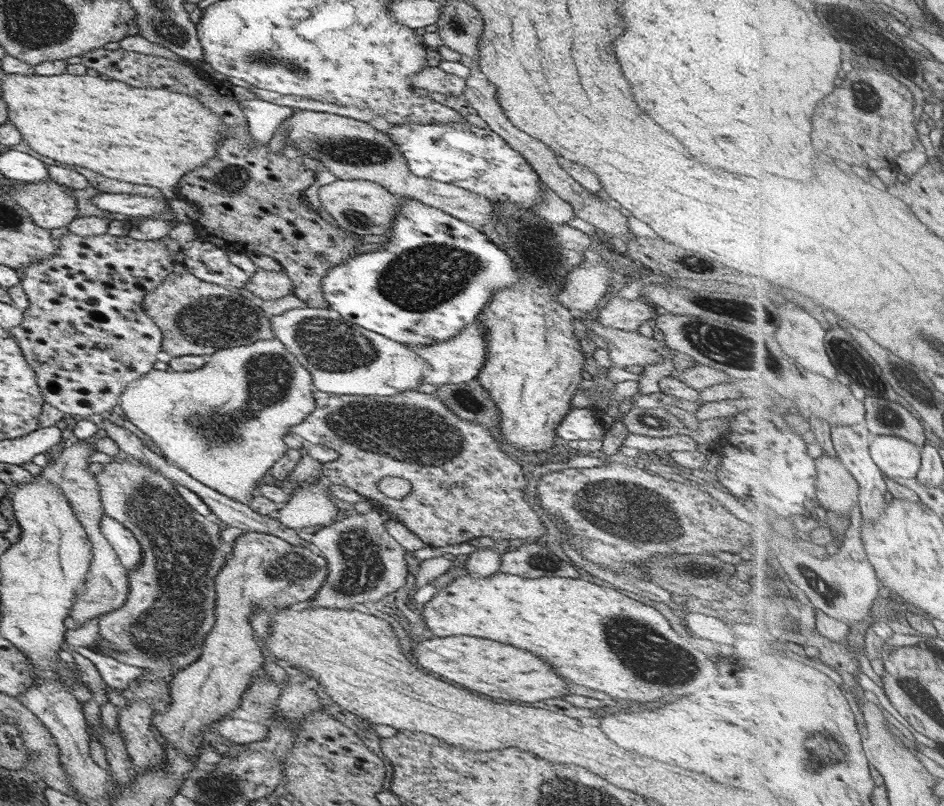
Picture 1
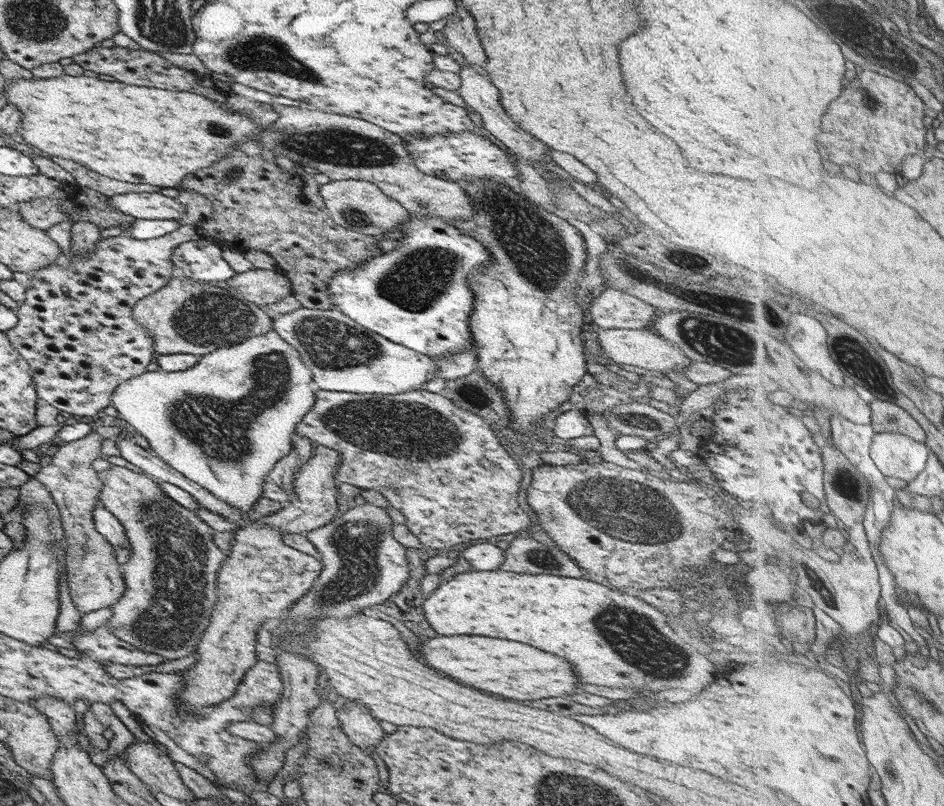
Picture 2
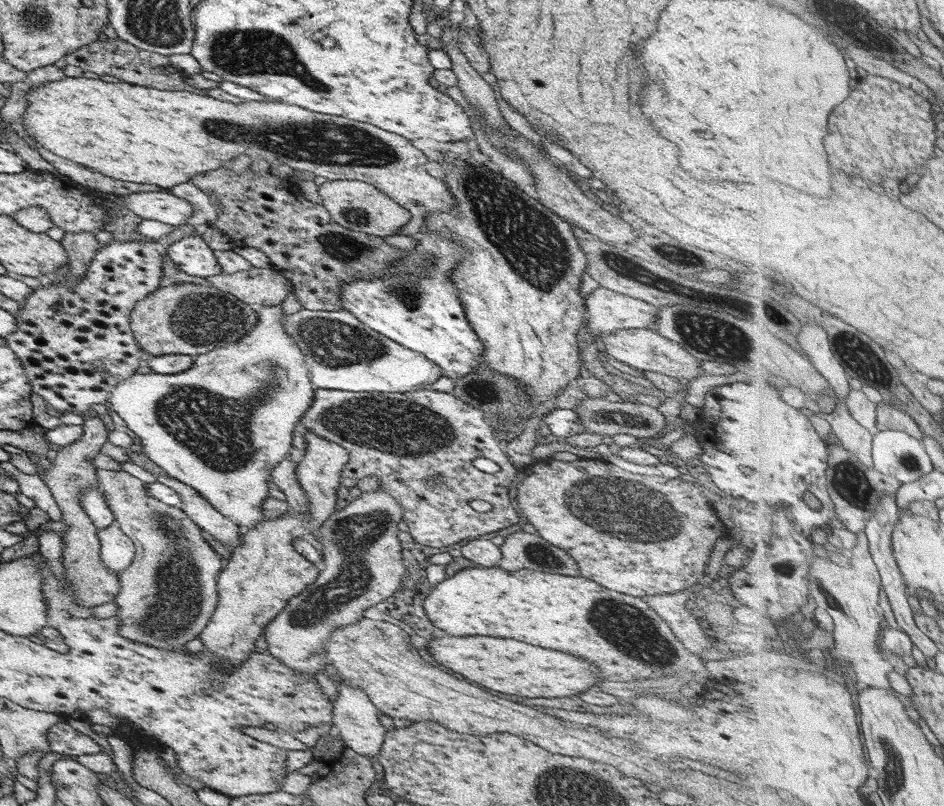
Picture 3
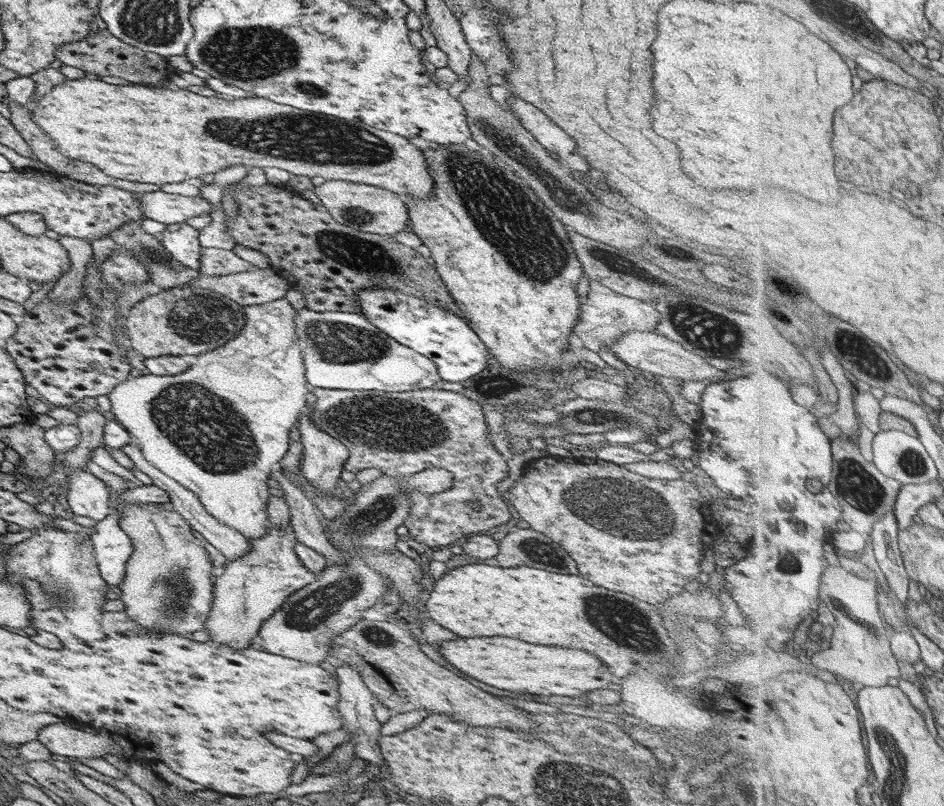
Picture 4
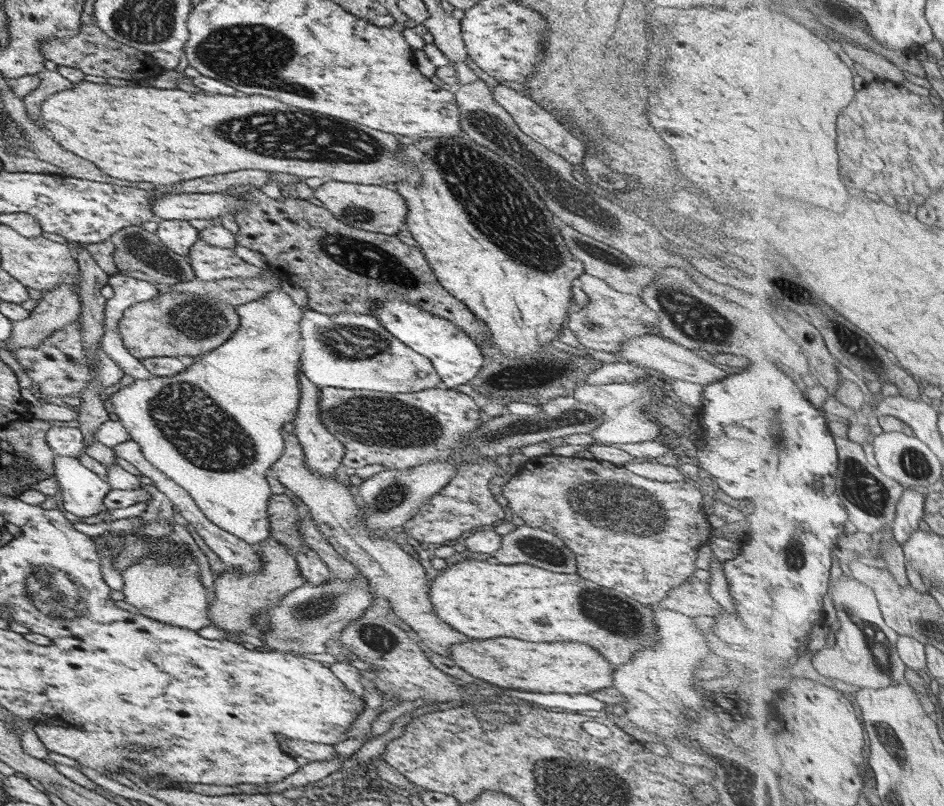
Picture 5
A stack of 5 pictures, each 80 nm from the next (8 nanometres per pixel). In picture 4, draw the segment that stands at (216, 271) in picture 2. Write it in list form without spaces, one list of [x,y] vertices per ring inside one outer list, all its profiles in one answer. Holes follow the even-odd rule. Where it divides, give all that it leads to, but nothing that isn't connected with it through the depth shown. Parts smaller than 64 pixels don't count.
[[[184,222],[168,224],[165,225],[158,239],[177,262],[198,272],[201,248],[198,241],[198,229]]]

